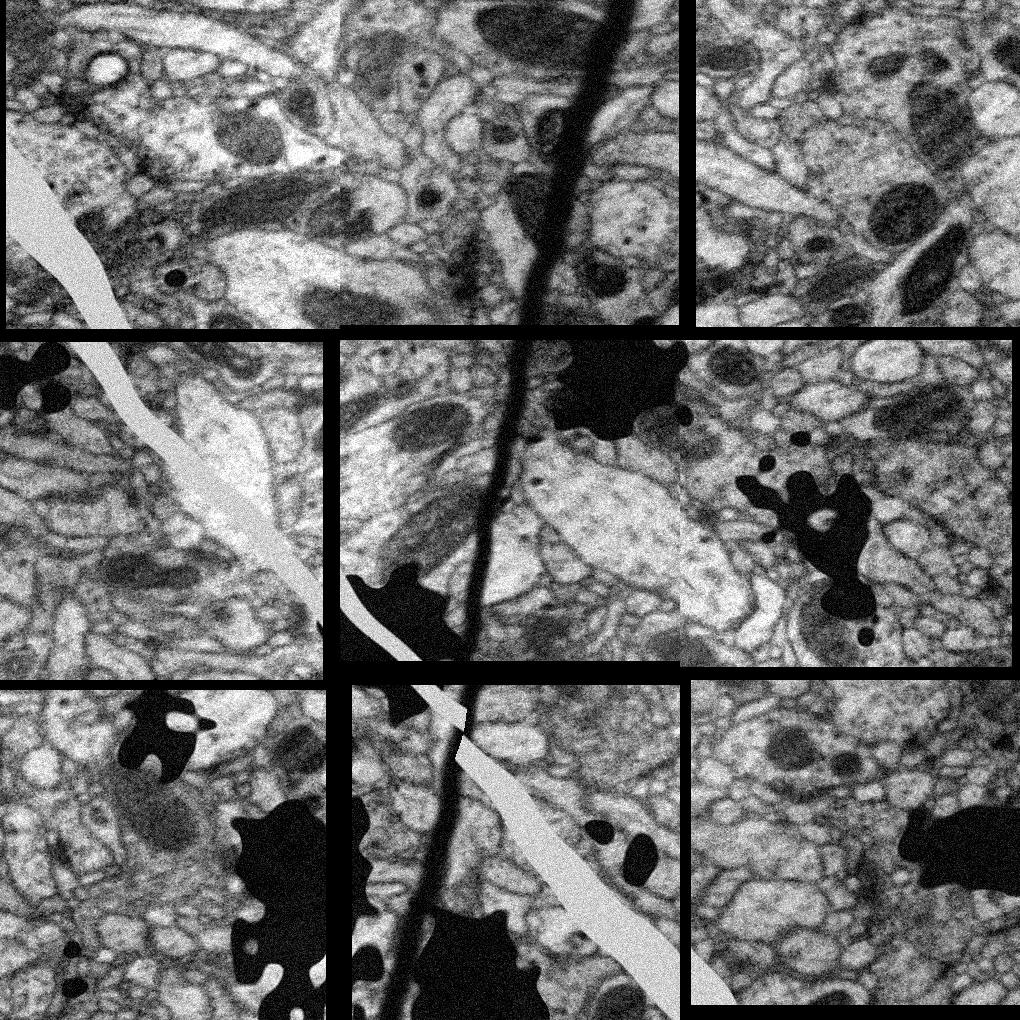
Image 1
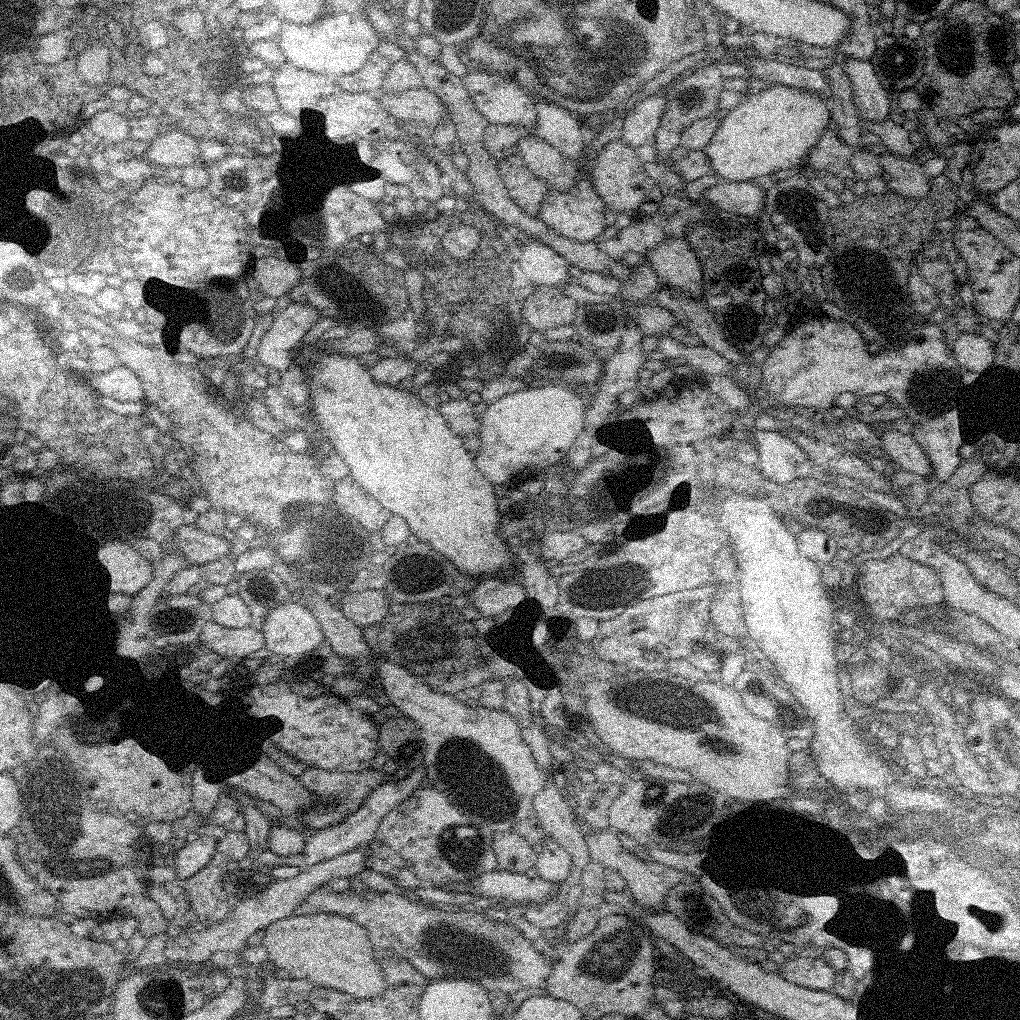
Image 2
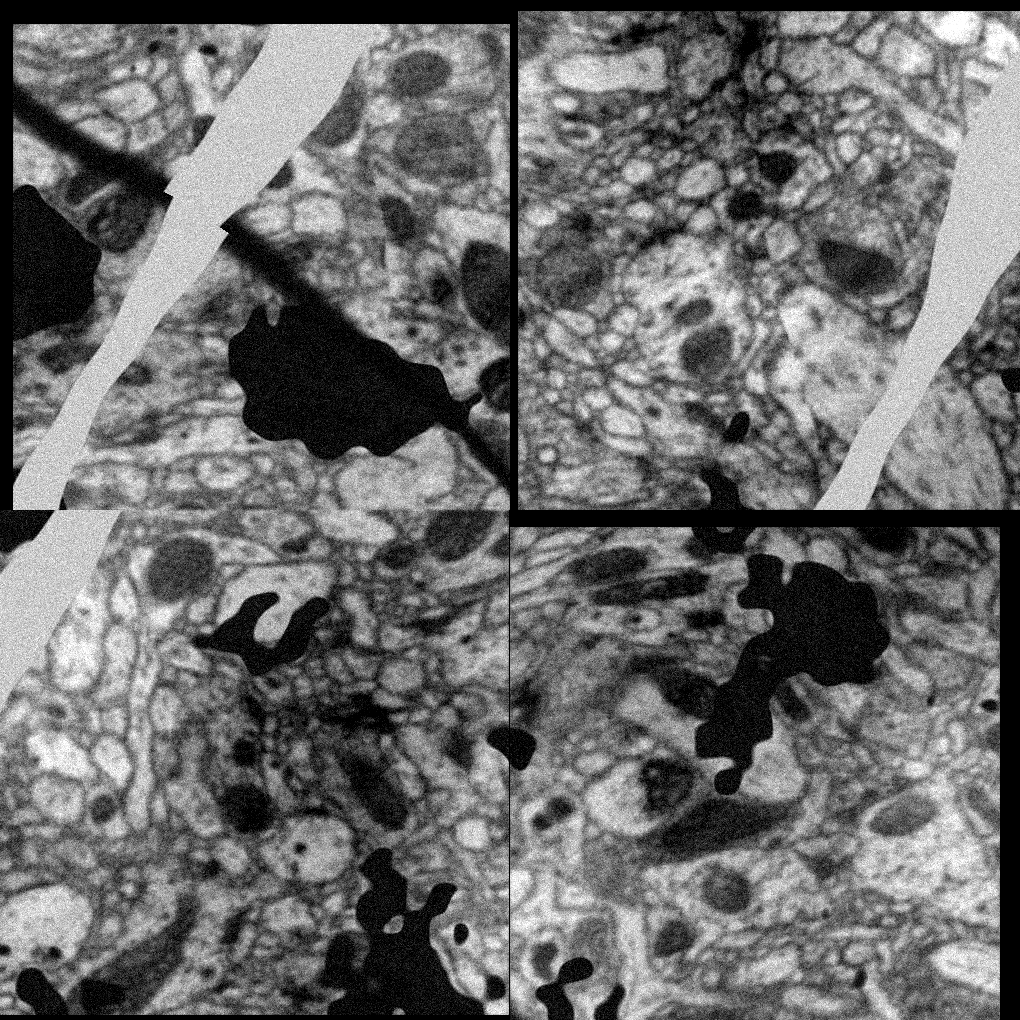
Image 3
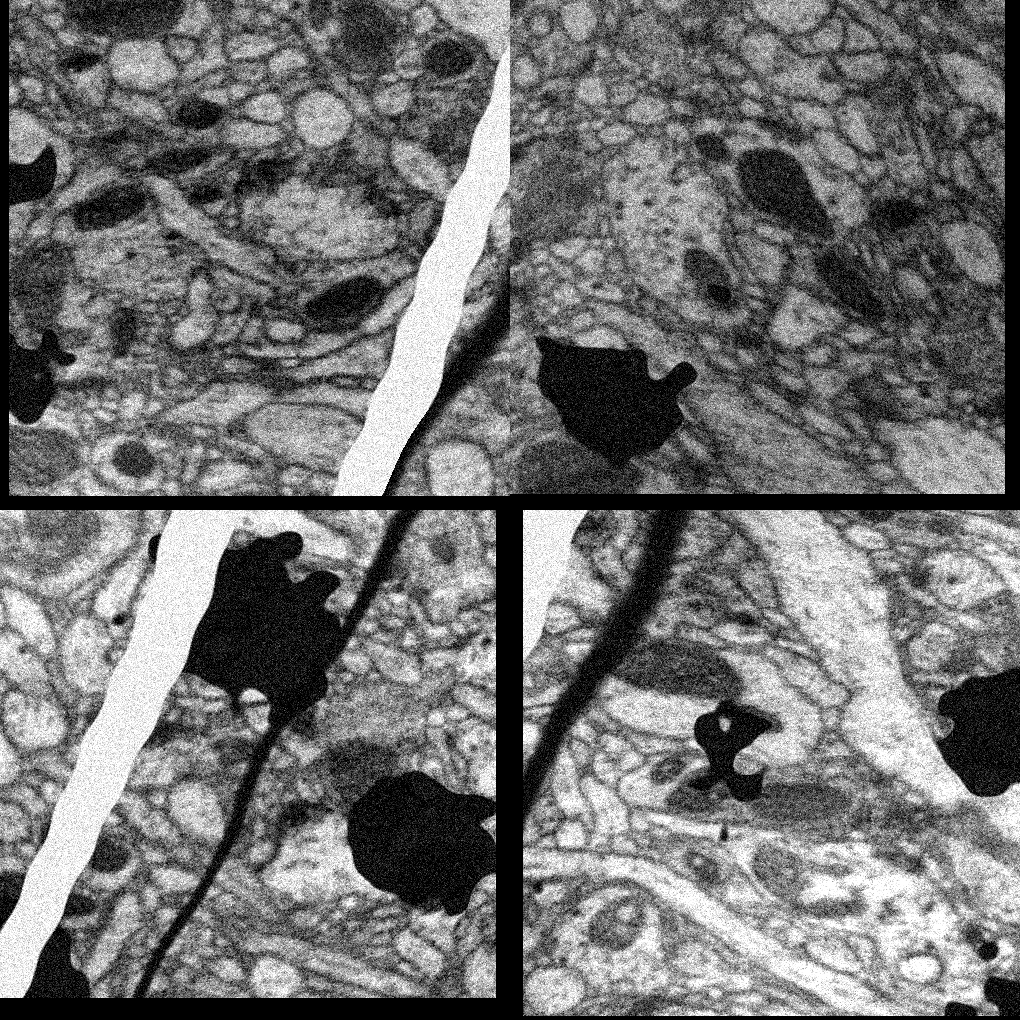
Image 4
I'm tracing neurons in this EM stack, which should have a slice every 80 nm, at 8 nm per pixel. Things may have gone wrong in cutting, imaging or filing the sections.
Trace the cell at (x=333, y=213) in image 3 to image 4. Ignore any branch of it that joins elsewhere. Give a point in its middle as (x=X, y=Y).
(x=322, y=120)

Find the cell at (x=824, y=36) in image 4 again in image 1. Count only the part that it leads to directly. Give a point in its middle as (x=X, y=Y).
(x=719, y=893)

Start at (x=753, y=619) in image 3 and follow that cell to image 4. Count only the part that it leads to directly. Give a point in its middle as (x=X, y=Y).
(x=756, y=582)

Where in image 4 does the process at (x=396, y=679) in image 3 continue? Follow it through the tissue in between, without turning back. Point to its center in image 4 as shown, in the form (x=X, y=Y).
(x=398, y=666)

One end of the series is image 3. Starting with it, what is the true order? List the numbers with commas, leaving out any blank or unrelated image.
3, 1, 2, 4

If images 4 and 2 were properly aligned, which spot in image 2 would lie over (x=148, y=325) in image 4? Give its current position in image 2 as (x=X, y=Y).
(x=164, y=850)

